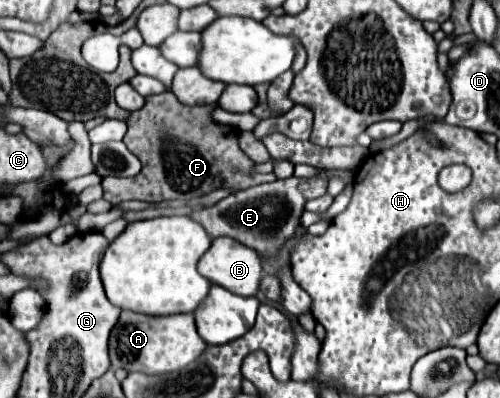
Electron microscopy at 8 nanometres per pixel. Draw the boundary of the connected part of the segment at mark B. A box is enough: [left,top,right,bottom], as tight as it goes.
[198,237,262,297]

